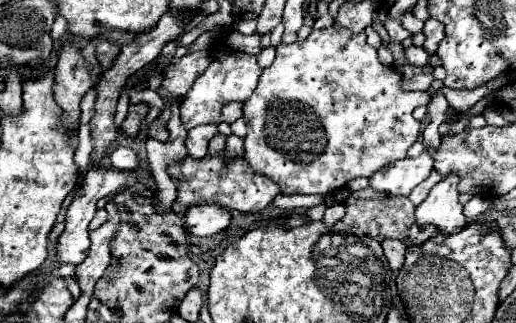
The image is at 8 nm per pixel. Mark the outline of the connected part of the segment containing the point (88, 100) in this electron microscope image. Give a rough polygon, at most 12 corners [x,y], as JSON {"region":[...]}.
{"region":[[90,91],[82,97],[80,123],[88,123],[94,115],[96,93]]}

